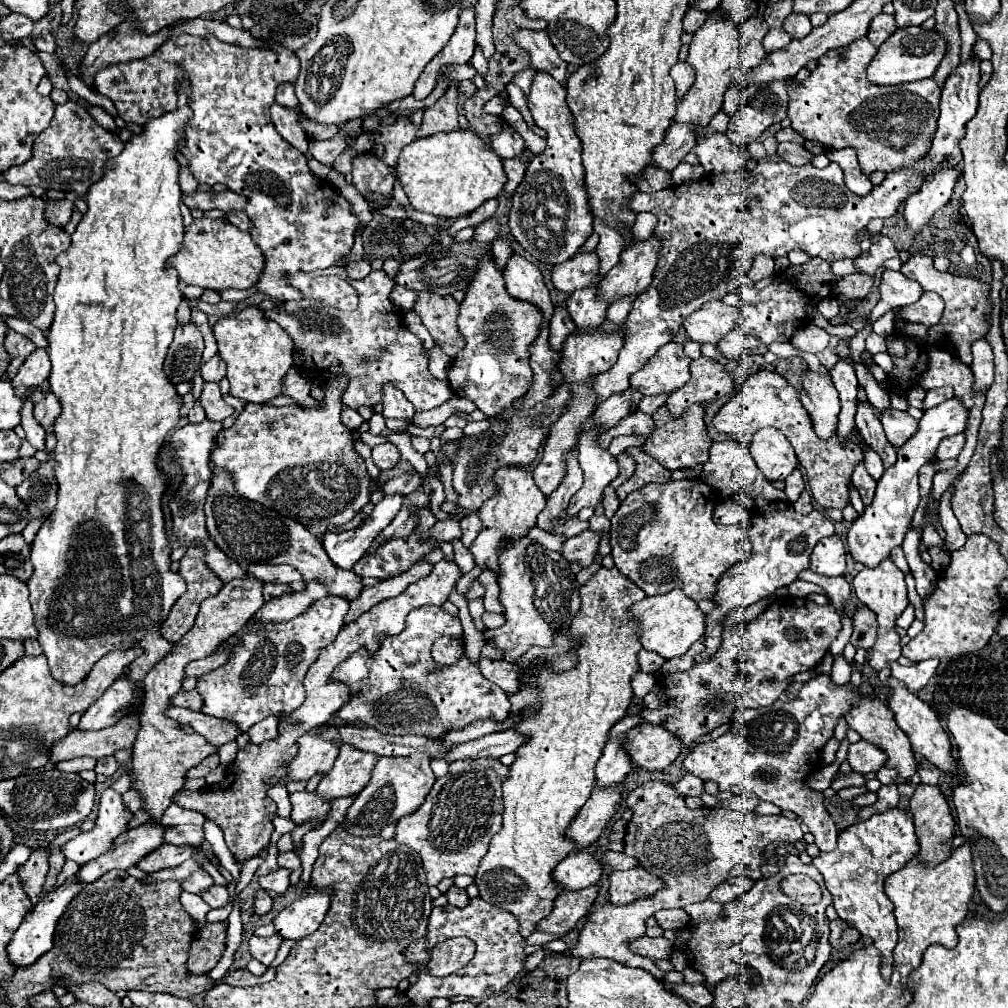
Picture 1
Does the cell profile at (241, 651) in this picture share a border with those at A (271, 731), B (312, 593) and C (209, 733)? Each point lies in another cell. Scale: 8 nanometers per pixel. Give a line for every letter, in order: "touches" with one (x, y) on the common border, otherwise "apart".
A: touches (260, 720)
B: touches (293, 616)
C: touches (223, 718)

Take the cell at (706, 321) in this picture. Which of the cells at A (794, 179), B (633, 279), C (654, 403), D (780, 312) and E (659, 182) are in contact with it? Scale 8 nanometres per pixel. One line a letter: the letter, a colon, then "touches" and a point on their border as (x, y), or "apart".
A: touches (694, 311)
B: apart
C: apart
D: touches (728, 304)
E: apart

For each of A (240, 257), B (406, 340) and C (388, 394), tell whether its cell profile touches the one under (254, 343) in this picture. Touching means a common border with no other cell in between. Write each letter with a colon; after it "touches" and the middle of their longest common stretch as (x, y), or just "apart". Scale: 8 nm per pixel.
A: apart
B: touches (282, 328)
C: apart

